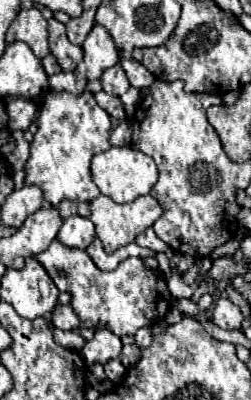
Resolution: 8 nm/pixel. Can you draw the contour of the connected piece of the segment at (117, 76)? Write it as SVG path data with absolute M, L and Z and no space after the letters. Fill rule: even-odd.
M119 63L113 65L113 67L109 67L109 69L103 73L101 83L103 83L103 91L105 91L105 93L117 95L117 97L121 97L121 95L131 87L129 81L127 81L127 75L125 75L125 71L123 71L123 67L121 67Z

